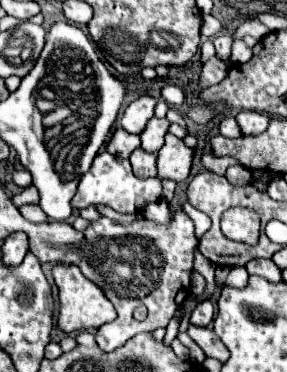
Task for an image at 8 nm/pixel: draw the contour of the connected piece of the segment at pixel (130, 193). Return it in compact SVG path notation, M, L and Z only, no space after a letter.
M100 152L94 158L94 164L90 168L90 172L86 172L78 184L78 190L72 198L72 208L86 208L90 204L104 204L110 206L112 210L120 212L120 214L136 214L144 210L144 204L156 202L162 198L162 180L158 176L148 178L148 180L140 180L132 168L130 162L118 156L112 156L110 152Z

